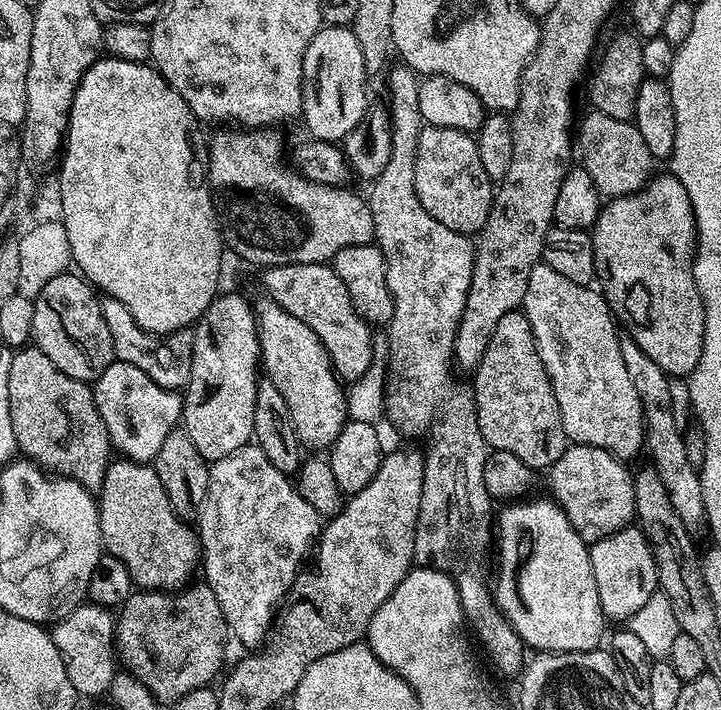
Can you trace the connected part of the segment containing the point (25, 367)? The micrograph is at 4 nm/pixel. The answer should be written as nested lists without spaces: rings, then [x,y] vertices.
[[[25,346],[12,352],[8,385],[10,386],[10,422],[14,426],[14,438],[16,439],[17,449],[27,459],[31,460],[33,464],[38,464],[45,470],[51,470],[55,475],[67,476],[69,480],[77,480],[83,488],[98,490],[106,478],[106,470],[108,469],[110,457],[113,455],[114,449],[112,439],[109,438],[108,431],[106,430],[106,422],[102,422],[102,414],[96,405],[92,388],[83,380],[75,380],[74,378],[70,378],[70,374],[62,374],[62,370],[58,370],[58,366],[54,366],[54,362],[50,362],[50,358],[46,358],[46,354],[42,354],[42,350],[35,346]]]

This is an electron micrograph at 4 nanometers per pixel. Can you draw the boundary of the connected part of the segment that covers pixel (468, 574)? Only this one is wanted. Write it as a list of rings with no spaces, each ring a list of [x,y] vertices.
[[[399,66],[400,68],[392,68],[388,72],[388,100],[386,99],[386,107],[388,109],[388,118],[391,124],[392,131],[392,141],[390,142],[390,160],[386,163],[386,166],[381,170],[381,174],[379,177],[371,181],[370,187],[372,187],[372,196],[369,195],[367,197],[368,205],[370,206],[370,210],[372,211],[372,217],[374,218],[374,226],[376,227],[376,234],[374,237],[374,243],[377,248],[379,248],[380,253],[384,256],[384,261],[386,262],[386,266],[388,269],[386,270],[386,282],[390,286],[390,294],[392,295],[392,301],[394,302],[394,314],[392,315],[392,323],[387,325],[386,332],[389,332],[392,337],[388,340],[388,352],[392,355],[392,370],[390,366],[390,383],[386,388],[386,416],[392,419],[392,424],[397,428],[398,431],[401,432],[404,436],[420,436],[424,431],[427,430],[428,427],[432,424],[432,445],[429,448],[426,448],[424,452],[424,481],[422,482],[422,502],[420,503],[420,509],[418,510],[418,526],[416,527],[416,537],[414,538],[414,554],[412,555],[413,561],[417,565],[427,566],[430,568],[437,568],[439,572],[444,572],[448,575],[448,577],[453,580],[456,584],[456,589],[458,590],[458,594],[460,595],[460,601],[462,602],[462,610],[464,611],[464,615],[466,617],[467,623],[470,625],[471,631],[474,633],[475,639],[478,641],[480,639],[480,644],[485,648],[486,651],[492,655],[492,664],[497,668],[498,671],[501,672],[504,676],[512,676],[515,677],[517,673],[523,669],[526,663],[526,655],[524,656],[524,652],[526,653],[526,646],[523,642],[520,641],[520,635],[516,633],[516,631],[508,625],[508,620],[503,616],[500,612],[500,609],[497,608],[496,602],[493,596],[493,593],[490,591],[490,568],[488,572],[488,555],[493,555],[494,552],[494,508],[492,512],[492,504],[494,505],[493,497],[489,496],[488,491],[486,490],[486,486],[484,485],[484,467],[486,466],[486,462],[488,461],[488,457],[490,455],[490,449],[488,447],[487,442],[482,438],[482,430],[478,430],[478,418],[476,417],[476,401],[473,399],[471,395],[468,396],[459,396],[458,393],[452,389],[452,372],[454,373],[454,357],[452,355],[452,351],[454,350],[454,340],[456,338],[456,331],[458,330],[458,322],[462,318],[462,314],[464,313],[464,307],[466,306],[466,294],[470,290],[470,286],[472,285],[472,267],[474,266],[474,262],[476,261],[474,255],[474,244],[465,233],[463,232],[455,232],[454,230],[450,230],[446,226],[442,226],[436,221],[432,215],[422,206],[422,202],[418,202],[418,194],[416,193],[416,187],[414,186],[414,158],[418,154],[418,138],[420,137],[421,128],[425,127],[424,119],[422,118],[422,114],[418,110],[418,90],[420,89],[420,80],[418,79],[417,73],[413,72],[411,68],[407,66]]]

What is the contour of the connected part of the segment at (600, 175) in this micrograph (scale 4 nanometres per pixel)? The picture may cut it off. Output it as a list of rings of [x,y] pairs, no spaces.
[[[588,110],[584,117],[578,120],[578,156],[579,163],[594,178],[594,186],[601,197],[630,196],[639,192],[653,175],[653,156],[642,142],[632,120],[610,118],[610,114],[602,114]]]

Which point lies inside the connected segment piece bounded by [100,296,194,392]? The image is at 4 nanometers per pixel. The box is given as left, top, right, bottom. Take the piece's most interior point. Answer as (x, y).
(167, 359)

